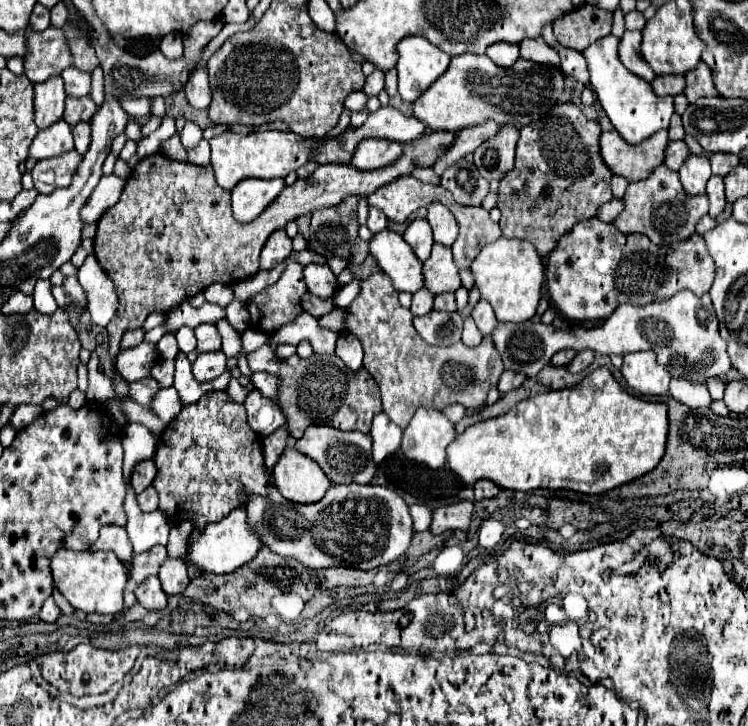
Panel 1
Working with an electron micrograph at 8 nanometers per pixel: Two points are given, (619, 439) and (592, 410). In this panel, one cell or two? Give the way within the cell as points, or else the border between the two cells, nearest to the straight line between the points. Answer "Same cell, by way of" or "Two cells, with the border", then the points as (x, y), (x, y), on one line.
Same cell, by way of (605, 427)

